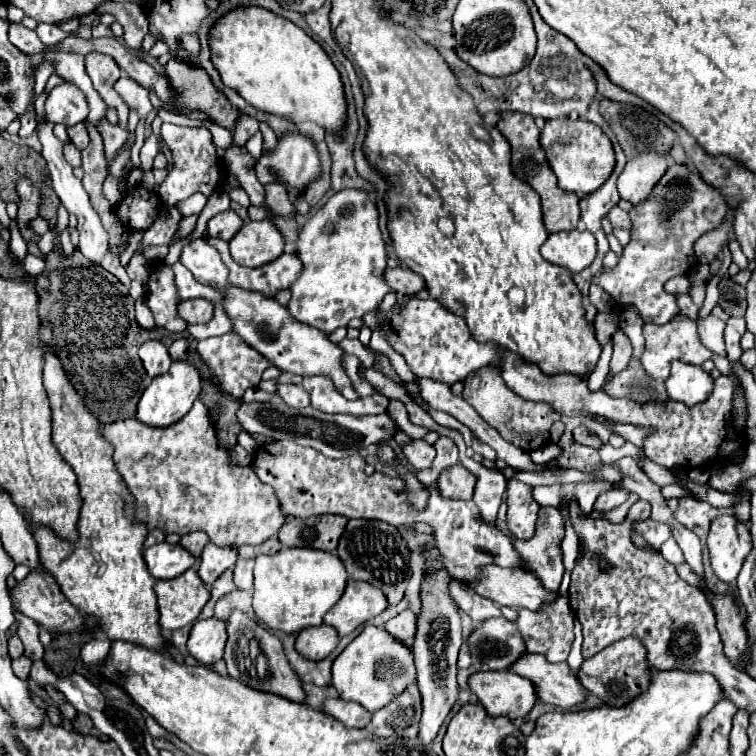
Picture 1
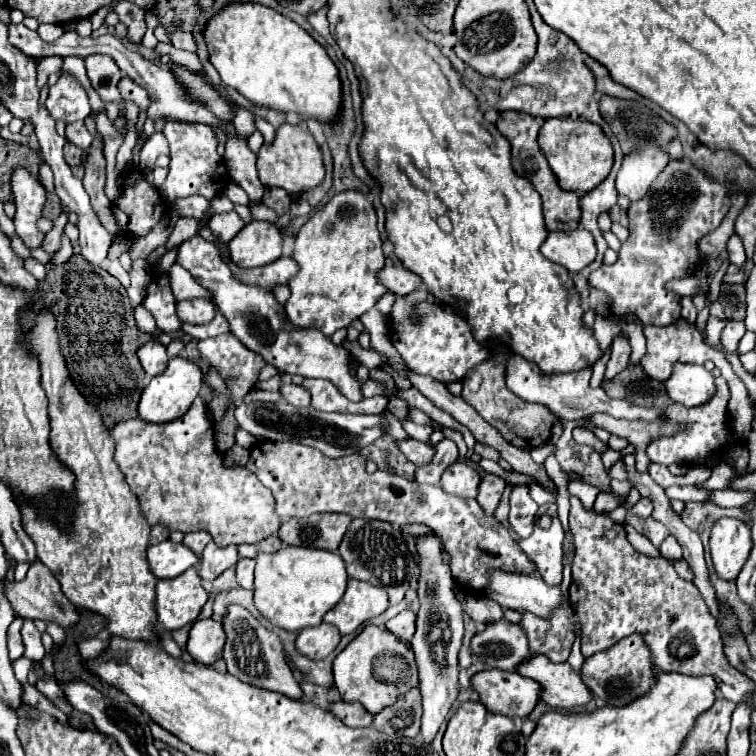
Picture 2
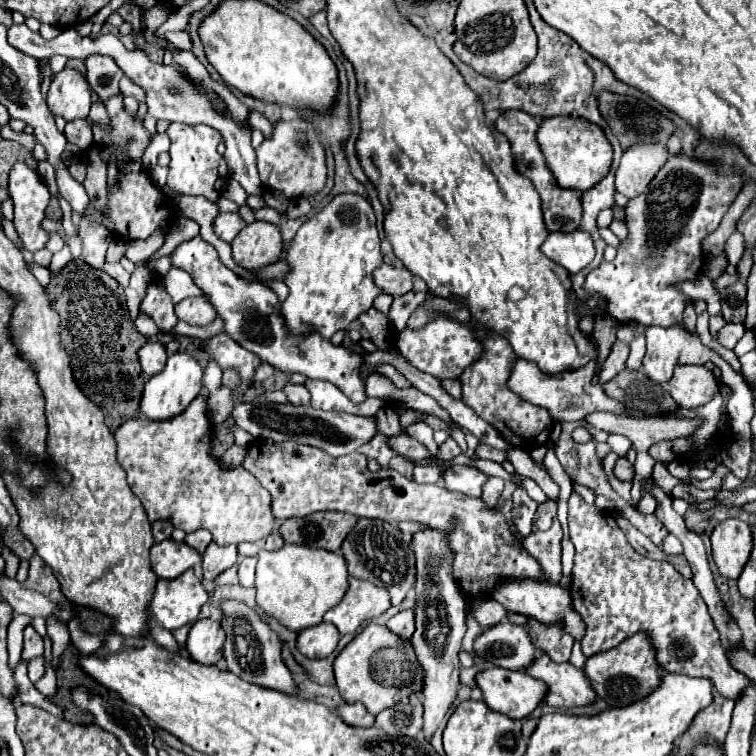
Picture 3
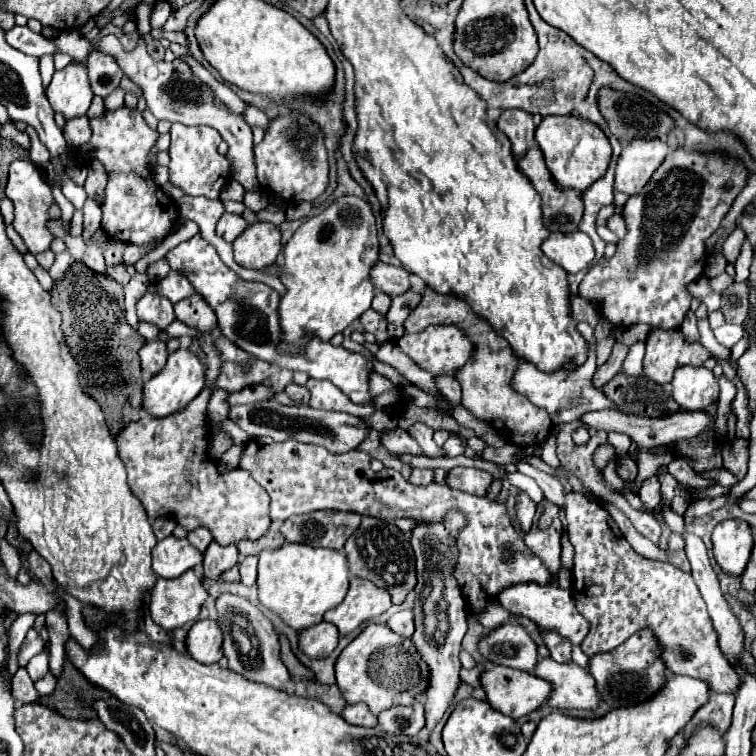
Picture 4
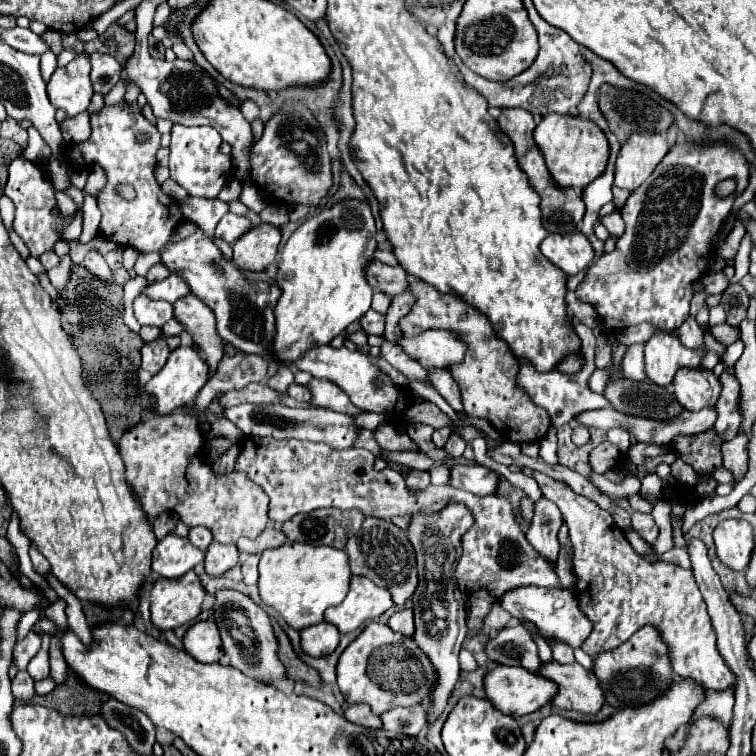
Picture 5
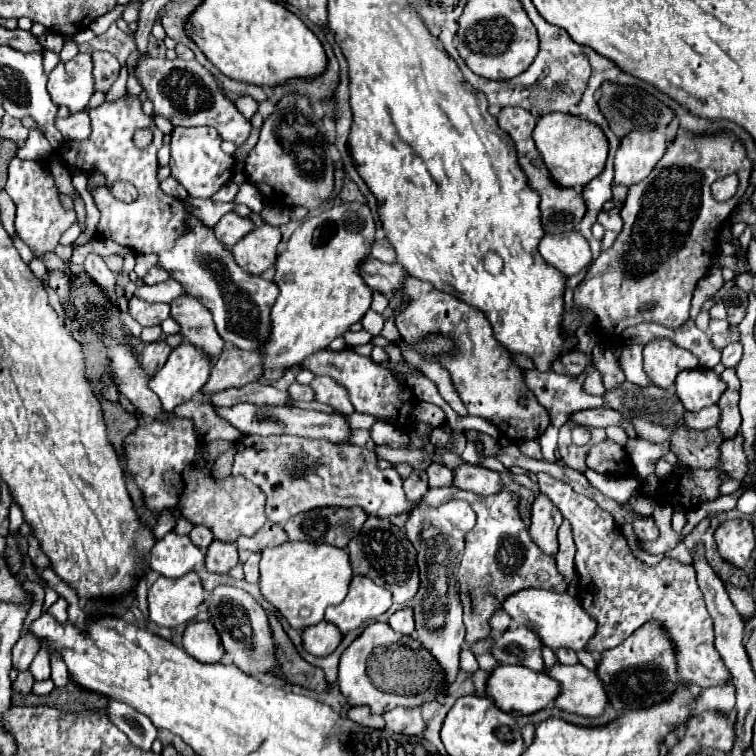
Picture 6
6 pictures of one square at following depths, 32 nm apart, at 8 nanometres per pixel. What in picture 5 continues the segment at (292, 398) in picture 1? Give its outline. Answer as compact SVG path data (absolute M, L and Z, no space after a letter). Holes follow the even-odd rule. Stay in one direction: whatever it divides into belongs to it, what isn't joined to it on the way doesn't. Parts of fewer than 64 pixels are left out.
M290 384L288 388L288 396L294 398L294 400L302 400L302 402L310 402L310 390L306 386L300 386L300 384Z

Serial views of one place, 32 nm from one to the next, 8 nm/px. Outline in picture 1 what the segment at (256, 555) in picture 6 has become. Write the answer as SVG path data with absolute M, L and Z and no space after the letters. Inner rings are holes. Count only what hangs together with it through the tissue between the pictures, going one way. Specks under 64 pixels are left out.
M238 560L234 568L234 582L240 590L252 590L252 568L254 560Z

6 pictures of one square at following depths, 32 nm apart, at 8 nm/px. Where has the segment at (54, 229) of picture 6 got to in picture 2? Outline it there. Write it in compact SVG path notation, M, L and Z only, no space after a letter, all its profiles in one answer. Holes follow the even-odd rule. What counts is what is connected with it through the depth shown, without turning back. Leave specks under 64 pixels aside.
M16 168L12 174L12 194L16 204L16 234L22 238L28 250L40 248L44 242L44 232L38 230L36 222L38 218L42 218L46 188L26 168Z

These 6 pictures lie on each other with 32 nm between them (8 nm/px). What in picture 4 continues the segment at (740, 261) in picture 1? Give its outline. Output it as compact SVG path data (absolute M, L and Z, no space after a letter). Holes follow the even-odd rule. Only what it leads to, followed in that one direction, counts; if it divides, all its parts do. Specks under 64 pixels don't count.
M737 224L736 229L725 240L721 250L721 253L730 264L735 264L745 240L745 233L738 227L739 224Z

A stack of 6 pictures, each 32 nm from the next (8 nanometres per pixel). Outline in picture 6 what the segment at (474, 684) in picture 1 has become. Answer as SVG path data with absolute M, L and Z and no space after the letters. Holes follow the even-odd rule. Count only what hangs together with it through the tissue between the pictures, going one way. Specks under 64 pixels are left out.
M500 664L490 674L486 688L488 688L488 696L496 702L496 706L500 706L504 712L514 712L514 714L534 714L550 706L560 694L560 684L546 672L532 672L530 668L508 666L508 664Z

